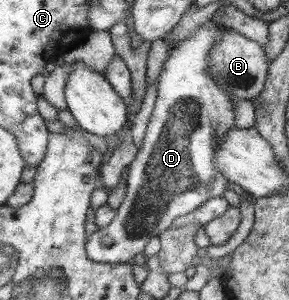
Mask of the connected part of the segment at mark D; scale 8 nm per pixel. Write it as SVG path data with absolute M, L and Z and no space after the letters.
M210 19L194 35L178 47L169 51L169 57L158 76L158 95L146 128L146 135L138 149L135 160L129 165L127 193L123 203L116 210L117 217L106 228L90 235L88 242L89 259L101 264L133 264L135 256L143 253L143 248L153 236L161 236L172 227L173 221L185 214L193 213L210 198L221 197L228 188L229 180L220 173L215 165L216 146L227 136L229 129L236 126L235 101L208 74L208 50L220 41L226 24Z

